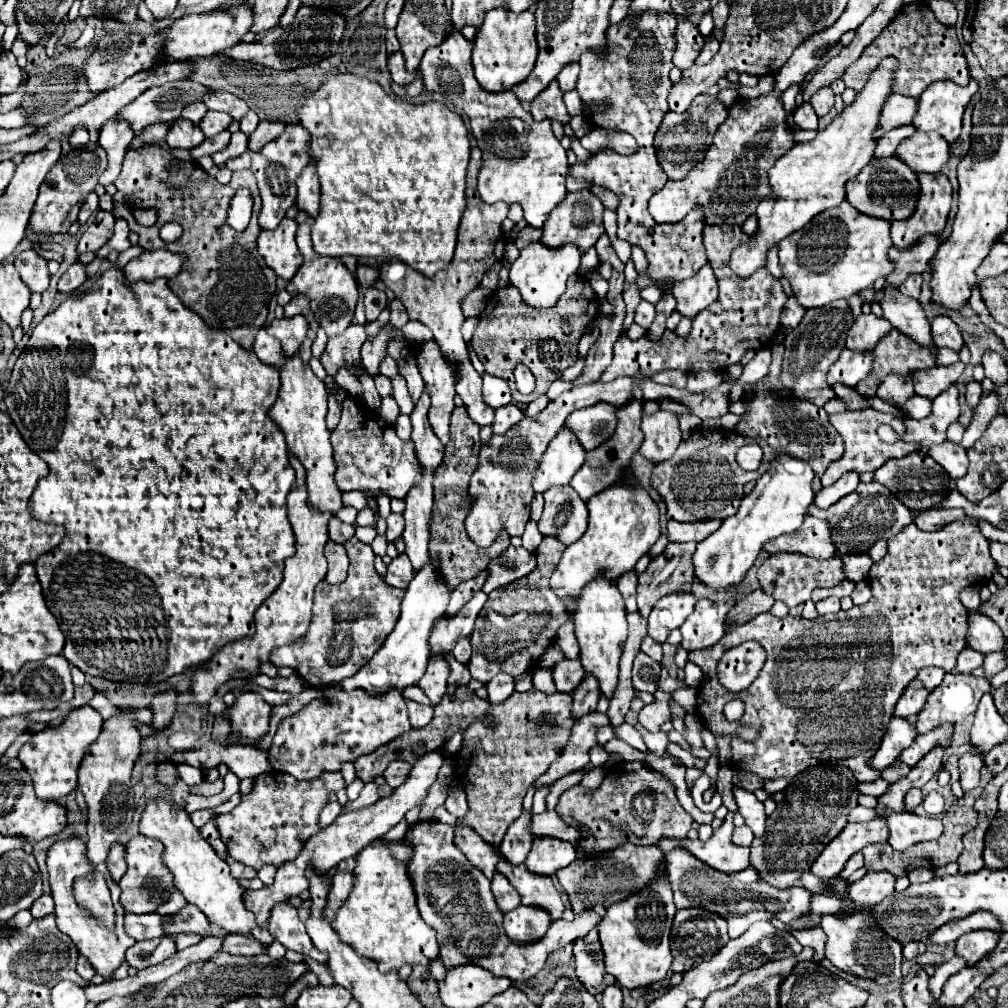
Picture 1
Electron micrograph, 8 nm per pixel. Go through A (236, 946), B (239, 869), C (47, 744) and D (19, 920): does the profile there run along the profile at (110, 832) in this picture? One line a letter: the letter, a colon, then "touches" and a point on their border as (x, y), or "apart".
A: apart
B: apart
C: touches (84, 753)
D: apart

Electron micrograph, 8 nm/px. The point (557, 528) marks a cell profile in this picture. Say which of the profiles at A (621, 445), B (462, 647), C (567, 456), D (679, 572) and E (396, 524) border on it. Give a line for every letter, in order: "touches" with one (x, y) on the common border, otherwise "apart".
A: touches (577, 493)
B: apart
C: touches (555, 485)
D: apart
E: apart

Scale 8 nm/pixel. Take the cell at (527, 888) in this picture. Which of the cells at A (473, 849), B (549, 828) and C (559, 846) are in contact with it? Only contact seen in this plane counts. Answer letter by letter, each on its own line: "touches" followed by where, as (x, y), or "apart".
A: touches (496, 855)
B: apart
C: touches (534, 872)

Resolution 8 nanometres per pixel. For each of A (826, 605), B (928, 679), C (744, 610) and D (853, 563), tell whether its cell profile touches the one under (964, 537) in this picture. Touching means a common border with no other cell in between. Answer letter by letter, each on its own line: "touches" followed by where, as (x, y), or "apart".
A: touches (830, 613)
B: touches (931, 666)
C: touches (752, 618)
D: touches (868, 570)

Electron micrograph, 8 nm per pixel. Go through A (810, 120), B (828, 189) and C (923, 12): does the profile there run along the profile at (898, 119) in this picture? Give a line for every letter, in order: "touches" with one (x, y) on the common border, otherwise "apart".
A: apart
B: touches (880, 116)
C: touches (905, 95)

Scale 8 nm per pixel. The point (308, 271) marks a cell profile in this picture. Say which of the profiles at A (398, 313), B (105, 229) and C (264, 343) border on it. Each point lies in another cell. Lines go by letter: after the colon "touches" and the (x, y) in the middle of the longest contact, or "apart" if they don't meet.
A: apart
B: apart
C: apart

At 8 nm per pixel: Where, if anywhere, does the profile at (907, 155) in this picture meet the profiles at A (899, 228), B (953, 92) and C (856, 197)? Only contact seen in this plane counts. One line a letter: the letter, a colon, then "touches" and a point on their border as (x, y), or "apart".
A: touches (929, 172)
B: touches (936, 133)
C: touches (905, 163)

